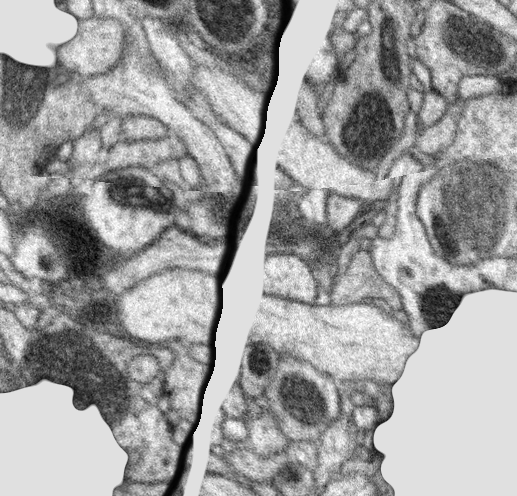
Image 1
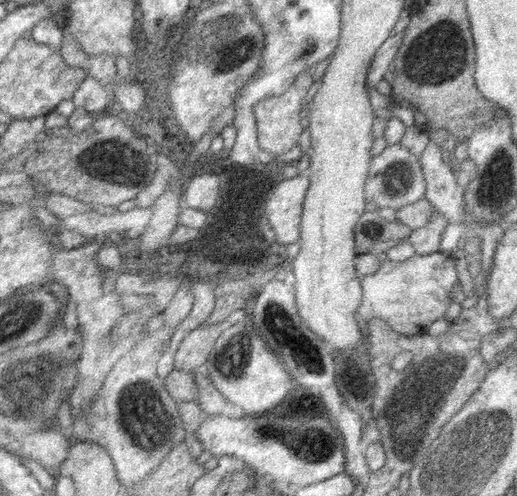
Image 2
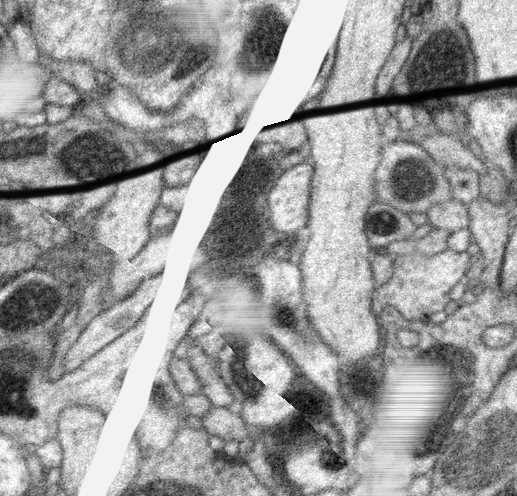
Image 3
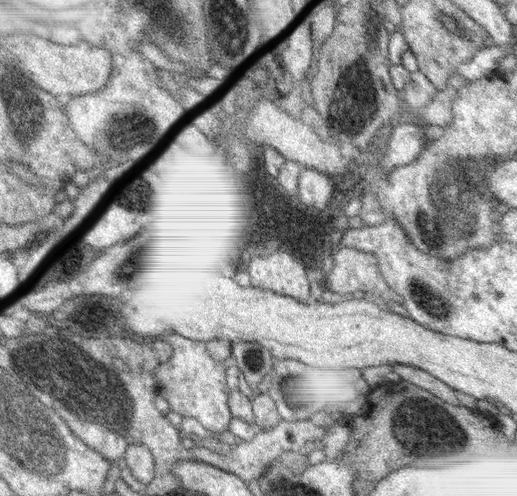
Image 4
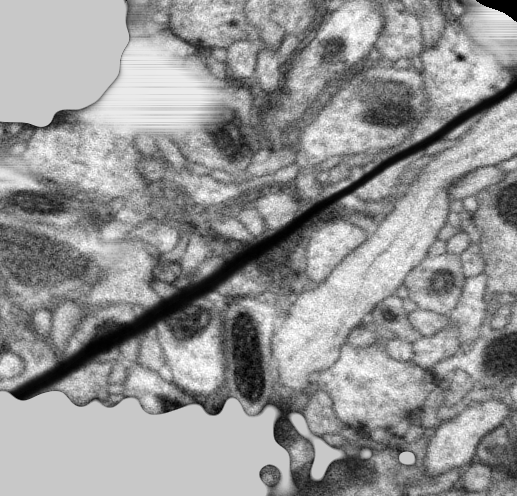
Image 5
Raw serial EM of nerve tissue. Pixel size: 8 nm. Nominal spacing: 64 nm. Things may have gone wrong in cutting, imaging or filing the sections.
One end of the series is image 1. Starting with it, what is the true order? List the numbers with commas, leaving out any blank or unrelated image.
1, 3, 4, 2, 5

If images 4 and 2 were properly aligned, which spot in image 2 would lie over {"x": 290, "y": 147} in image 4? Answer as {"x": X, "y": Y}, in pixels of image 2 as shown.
{"x": 171, "y": 219}

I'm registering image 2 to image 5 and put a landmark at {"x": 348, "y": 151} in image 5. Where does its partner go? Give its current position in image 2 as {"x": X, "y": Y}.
{"x": 229, "y": 104}

